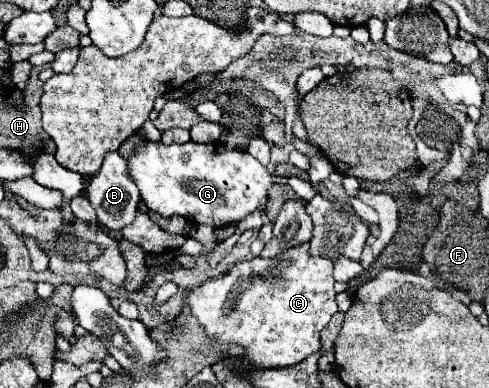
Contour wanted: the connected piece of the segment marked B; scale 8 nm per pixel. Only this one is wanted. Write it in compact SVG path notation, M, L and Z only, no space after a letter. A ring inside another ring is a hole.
M113 150L111 154L107 154L99 174L91 176L87 186L87 200L95 208L97 220L109 230L117 232L129 222L133 222L137 212L137 202L139 202L139 188L135 186L135 182L131 182L131 176L127 174L127 158L119 150Z

